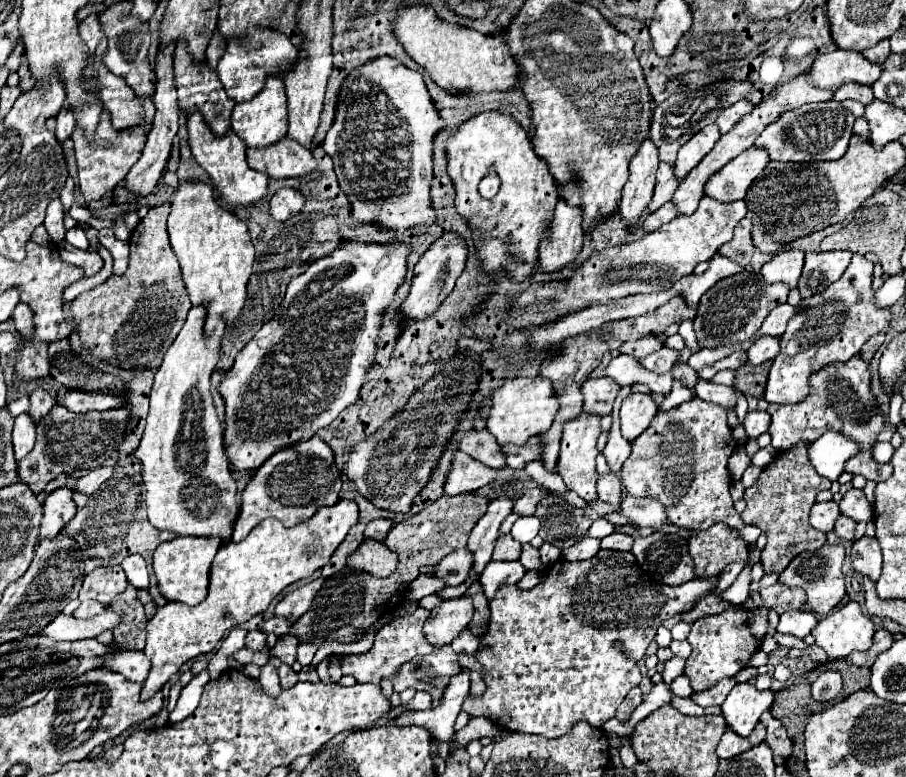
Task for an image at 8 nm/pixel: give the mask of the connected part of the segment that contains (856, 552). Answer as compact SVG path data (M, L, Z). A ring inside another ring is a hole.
M862 536L852 544L852 566L862 576L868 576L872 582L878 582L882 574L882 552L876 538Z

